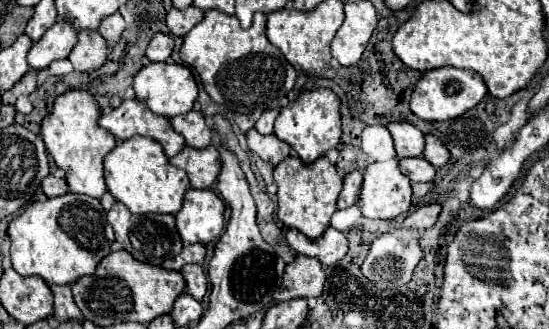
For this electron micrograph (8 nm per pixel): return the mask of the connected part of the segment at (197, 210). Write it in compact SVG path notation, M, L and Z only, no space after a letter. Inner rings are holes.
M188 189L184 195L184 205L176 215L176 227L184 243L204 243L218 239L224 229L224 201L210 189Z

